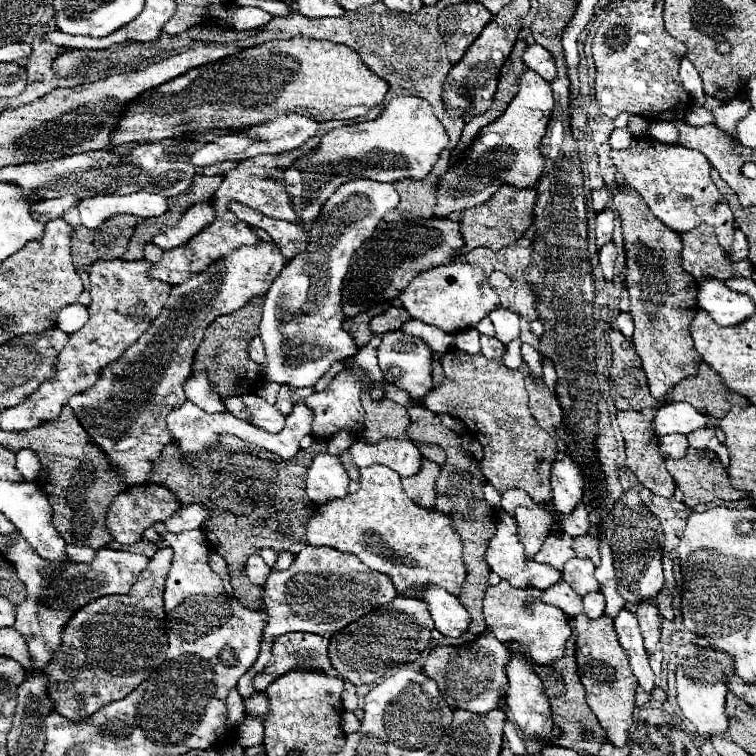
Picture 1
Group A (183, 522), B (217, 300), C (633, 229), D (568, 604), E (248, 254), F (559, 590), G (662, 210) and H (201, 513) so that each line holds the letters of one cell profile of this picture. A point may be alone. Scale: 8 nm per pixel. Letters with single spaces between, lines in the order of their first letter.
A H
B E
C
D F
G

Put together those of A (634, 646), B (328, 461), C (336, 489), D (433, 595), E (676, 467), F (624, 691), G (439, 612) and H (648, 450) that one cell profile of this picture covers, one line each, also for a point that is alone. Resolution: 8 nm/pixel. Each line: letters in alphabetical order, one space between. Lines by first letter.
A
B C
D G
E
F
H

